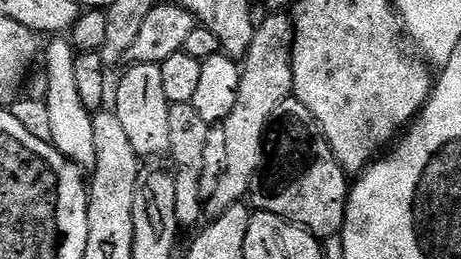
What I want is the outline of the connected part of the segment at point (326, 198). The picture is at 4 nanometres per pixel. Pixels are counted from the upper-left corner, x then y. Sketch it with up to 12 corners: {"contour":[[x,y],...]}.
{"contour":[[291,95],[248,194],[319,239],[339,236],[352,185]]}

